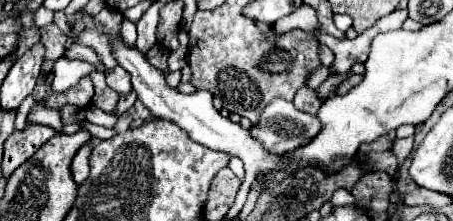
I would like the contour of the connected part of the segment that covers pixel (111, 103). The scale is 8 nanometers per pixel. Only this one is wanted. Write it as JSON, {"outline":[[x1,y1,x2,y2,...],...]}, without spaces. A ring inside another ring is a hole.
{"outline":[[95,71,91,73,91,79,95,83,95,105,99,109,103,109,105,113,113,113,115,105,117,105,117,99,119,99,119,93,111,91,105,83,105,73,103,71]]}

